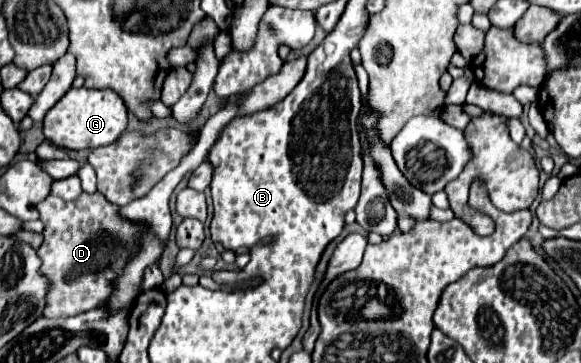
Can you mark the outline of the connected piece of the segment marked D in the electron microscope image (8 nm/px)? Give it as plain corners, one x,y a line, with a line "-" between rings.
100,191
82,193
74,201
46,197
38,207
44,223
44,241
38,249
42,267
40,273
48,279
44,317
72,317
96,307
102,307
114,293
114,281
124,267
140,251
144,237
142,221
130,221
120,215
120,207
104,199

